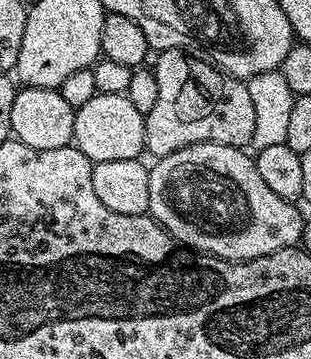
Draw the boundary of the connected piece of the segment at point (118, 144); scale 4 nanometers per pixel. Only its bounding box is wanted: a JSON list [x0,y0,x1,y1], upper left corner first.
[72,93,145,163]

